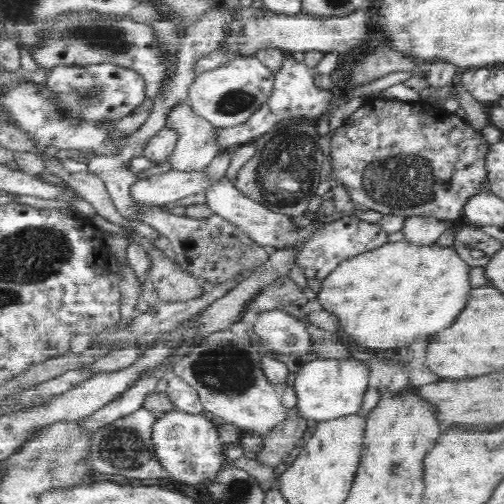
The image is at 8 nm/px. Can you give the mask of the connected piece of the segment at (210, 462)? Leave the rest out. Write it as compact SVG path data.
M172 411L154 424L152 442L155 455L165 471L165 478L188 484L188 486L208 486L216 482L219 474L227 467L226 443L220 438L216 425L201 413Z

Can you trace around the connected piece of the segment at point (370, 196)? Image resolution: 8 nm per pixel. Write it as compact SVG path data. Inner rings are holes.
M368 99L367 102L344 120L342 126L334 131L330 149L332 150L333 180L342 180L344 182L347 187L348 196L354 204L361 204L367 210L377 211L382 213L383 216L388 214L402 214L407 218L412 216L436 216L437 218L455 223L464 218L468 201L484 193L486 186L491 182L488 176L486 160L488 160L490 150L492 150L492 144L484 139L481 131L476 130L474 126L471 126L468 121L457 116L456 113L447 112L443 106L436 107L420 100L408 102L393 99Z

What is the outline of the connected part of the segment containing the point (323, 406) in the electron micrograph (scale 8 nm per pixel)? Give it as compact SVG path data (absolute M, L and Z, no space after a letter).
M351 354L345 357L316 356L315 360L303 363L293 384L298 396L300 415L307 419L323 421L360 410L362 398L370 388L372 374L369 363L357 360Z

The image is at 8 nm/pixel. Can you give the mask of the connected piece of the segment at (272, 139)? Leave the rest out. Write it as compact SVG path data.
M298 116L278 121L272 130L251 140L255 153L239 170L235 188L281 214L307 214L308 204L319 186L320 167L325 159L320 140L314 120Z

